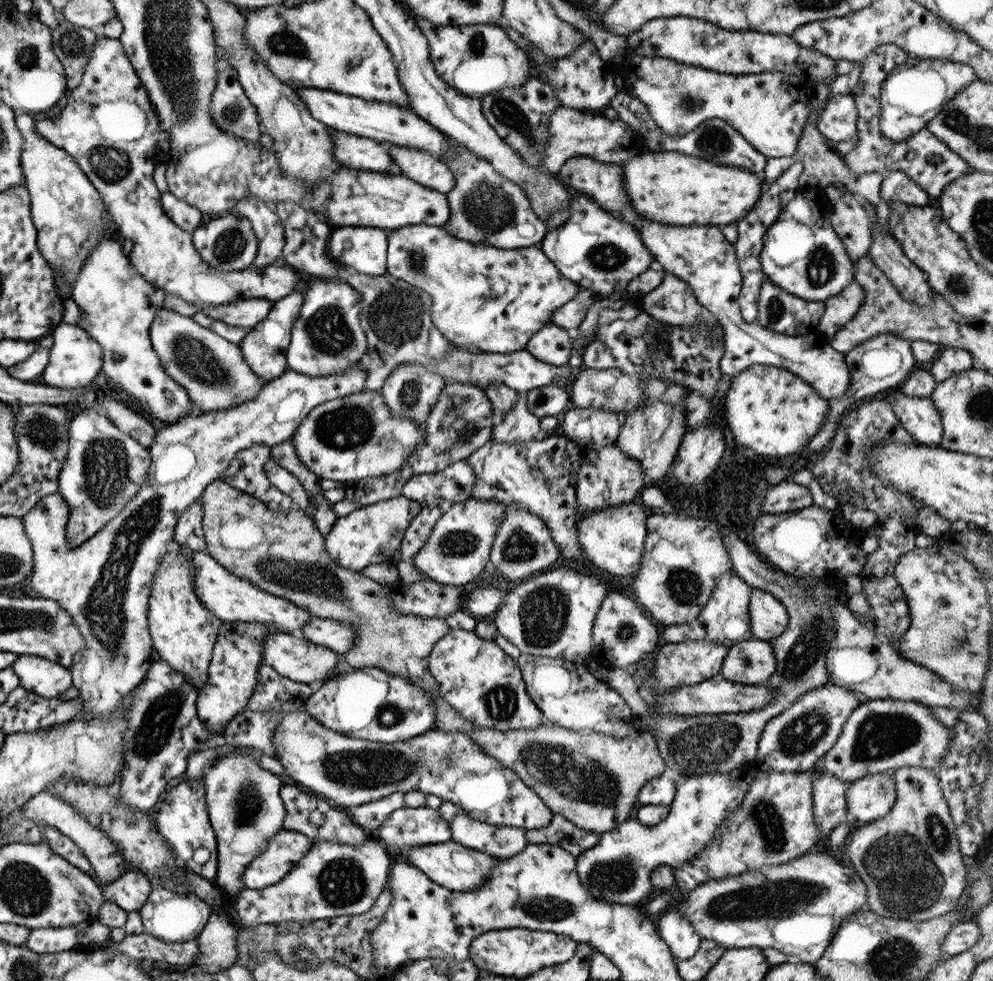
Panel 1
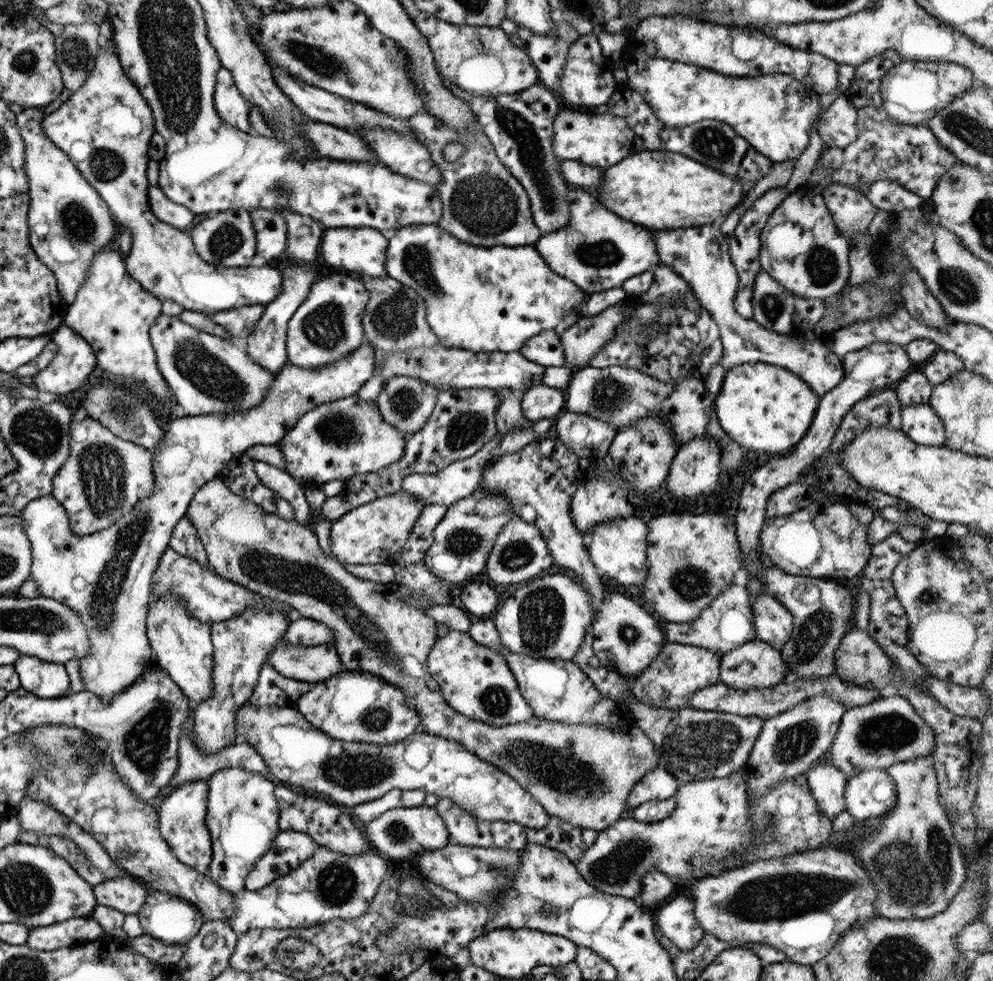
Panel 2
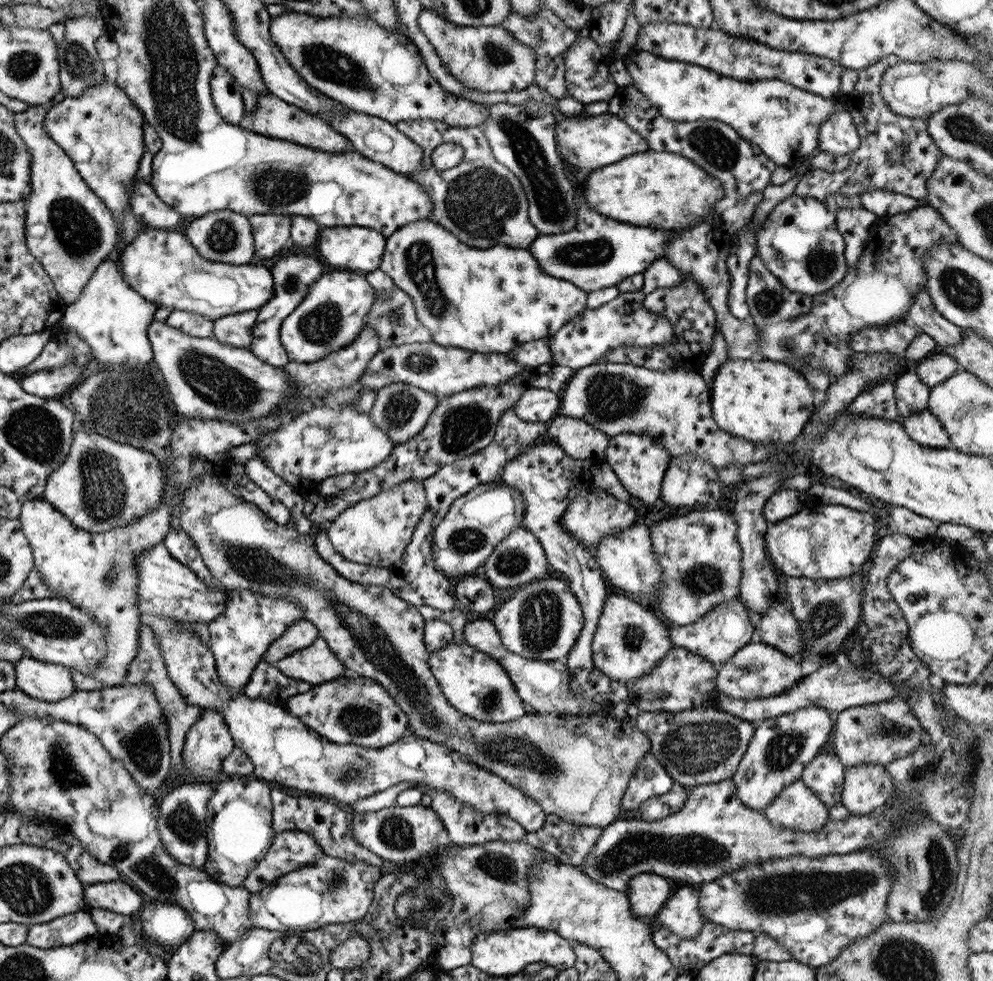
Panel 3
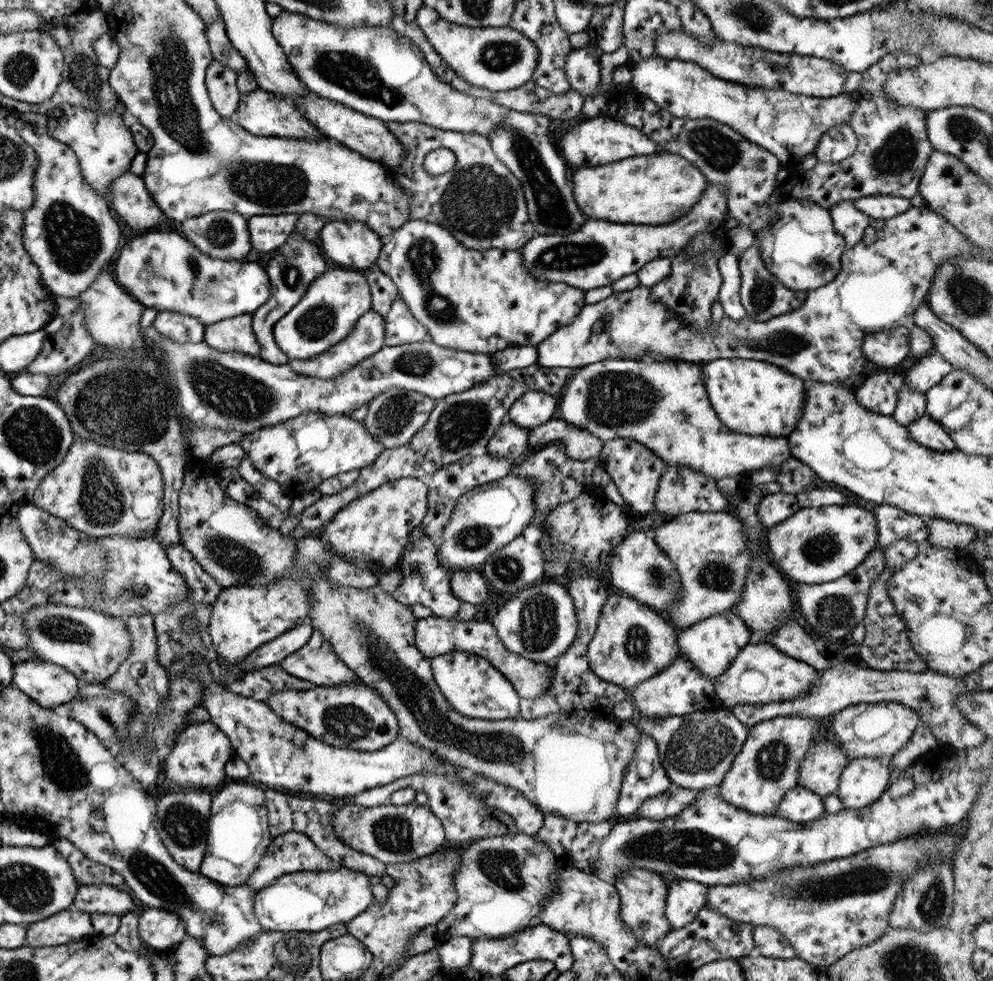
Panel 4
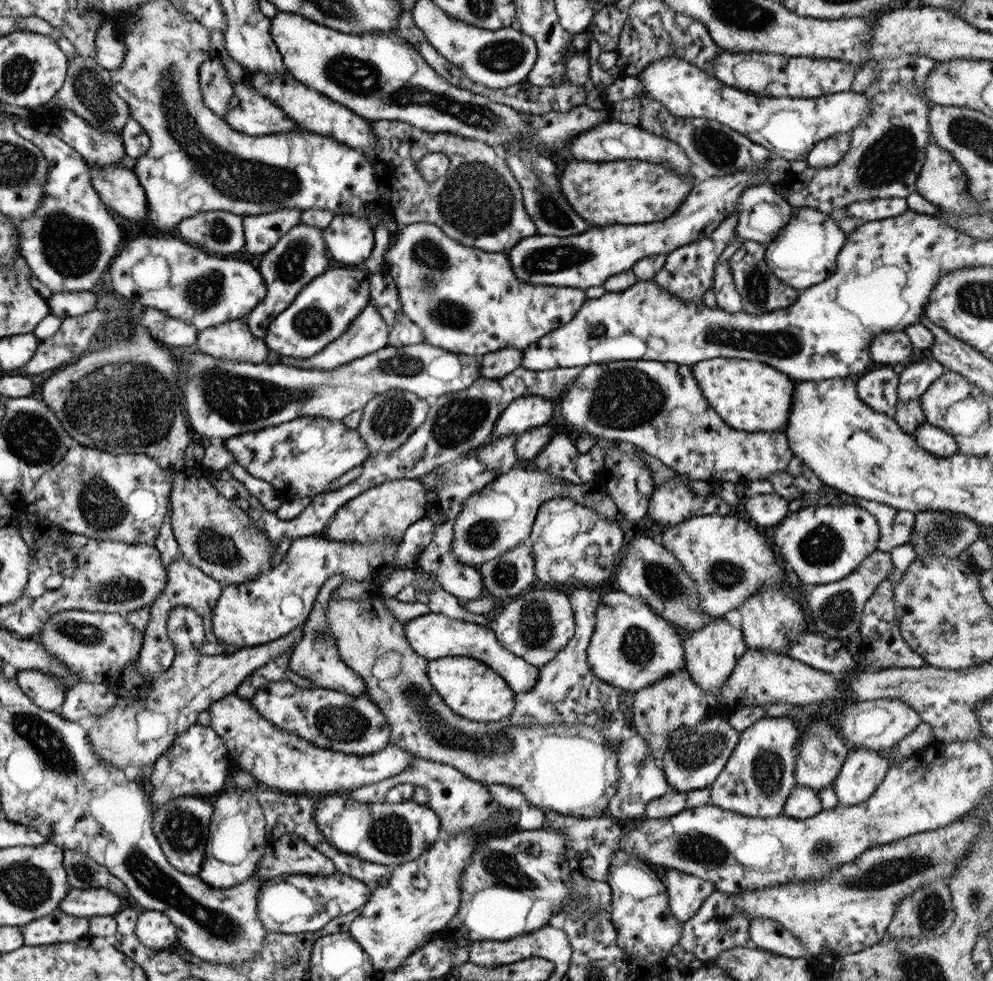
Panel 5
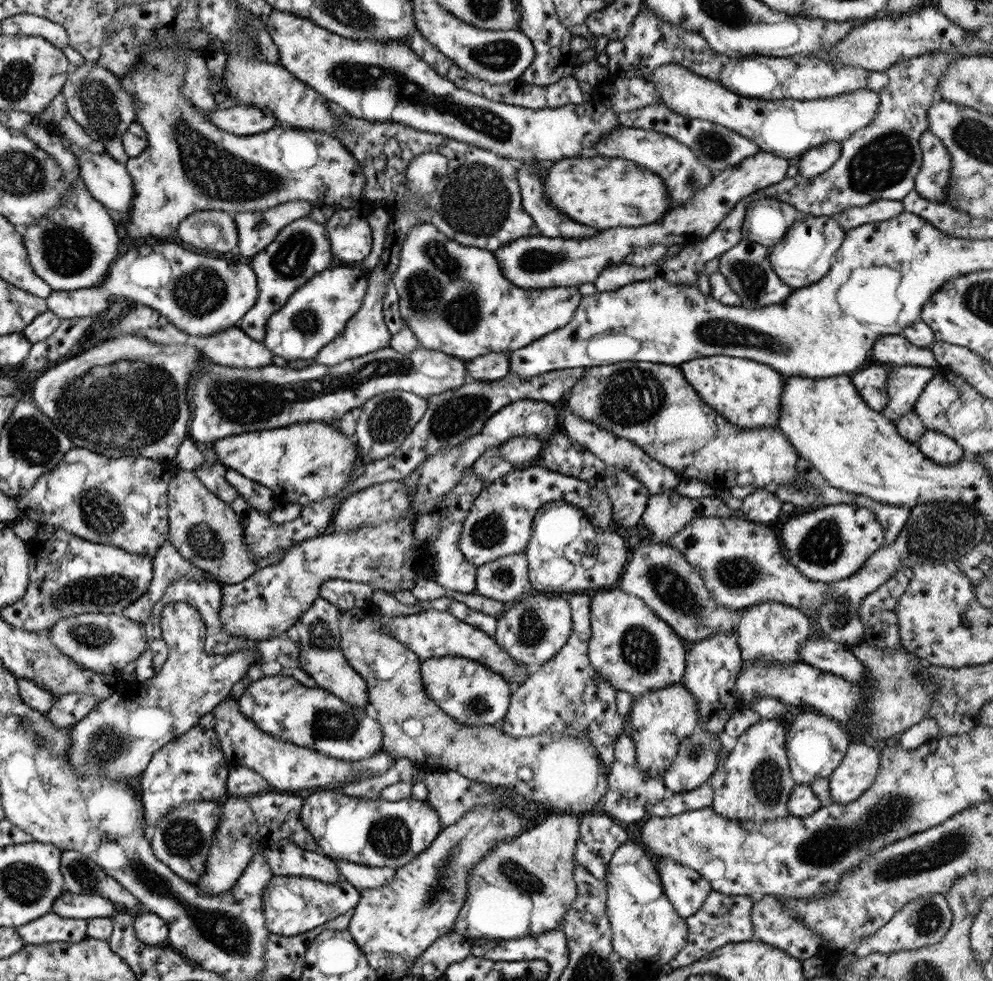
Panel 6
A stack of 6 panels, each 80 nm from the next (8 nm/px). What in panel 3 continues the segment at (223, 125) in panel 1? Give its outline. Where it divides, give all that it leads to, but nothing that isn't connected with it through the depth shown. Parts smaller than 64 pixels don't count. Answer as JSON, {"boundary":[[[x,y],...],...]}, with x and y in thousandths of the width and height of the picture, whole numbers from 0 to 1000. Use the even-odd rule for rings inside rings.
{"boundary":[[[221,65],[213,69],[210,91],[213,106],[221,118],[231,126],[241,128],[246,119],[244,96],[228,69]]]}

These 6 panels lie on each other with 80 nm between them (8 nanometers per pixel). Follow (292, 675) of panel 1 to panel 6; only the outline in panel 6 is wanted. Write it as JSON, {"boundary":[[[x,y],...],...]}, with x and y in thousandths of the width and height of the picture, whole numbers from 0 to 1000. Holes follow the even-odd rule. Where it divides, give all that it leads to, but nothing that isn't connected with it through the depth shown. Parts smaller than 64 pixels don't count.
{"boundary":[[[319,608],[319,611],[313,618],[302,627],[303,630],[297,634],[296,638],[297,642],[299,642],[299,646],[301,646],[302,675],[300,675],[300,678],[323,702],[339,709],[343,715],[353,719],[353,721],[372,722],[368,694],[349,677],[345,666],[343,665],[341,642],[339,642],[339,633],[341,633],[342,622]]]}

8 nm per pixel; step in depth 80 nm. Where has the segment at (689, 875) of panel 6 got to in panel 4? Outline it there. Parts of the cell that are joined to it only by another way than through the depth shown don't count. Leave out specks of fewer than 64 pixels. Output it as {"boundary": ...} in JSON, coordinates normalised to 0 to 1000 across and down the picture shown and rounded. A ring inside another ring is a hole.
{"boundary":[[[682,895],[672,896],[672,911],[669,926],[670,936],[676,948],[690,945],[699,938],[709,923],[713,902]]]}

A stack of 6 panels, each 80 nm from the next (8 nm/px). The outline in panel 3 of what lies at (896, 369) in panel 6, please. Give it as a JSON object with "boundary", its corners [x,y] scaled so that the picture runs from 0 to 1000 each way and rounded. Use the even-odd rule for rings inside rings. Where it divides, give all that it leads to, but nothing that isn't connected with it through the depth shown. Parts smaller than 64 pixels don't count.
{"boundary":[[[944,357],[931,367],[923,369],[919,379],[923,382],[925,389],[937,397],[966,376],[960,363]]]}

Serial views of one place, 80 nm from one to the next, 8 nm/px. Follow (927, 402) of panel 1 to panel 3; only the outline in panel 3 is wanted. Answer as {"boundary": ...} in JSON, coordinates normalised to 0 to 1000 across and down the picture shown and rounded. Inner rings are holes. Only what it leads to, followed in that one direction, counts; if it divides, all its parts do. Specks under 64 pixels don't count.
{"boundary":[[[933,416],[907,425],[913,444],[923,453],[936,457],[955,457],[955,444],[949,432]]]}

